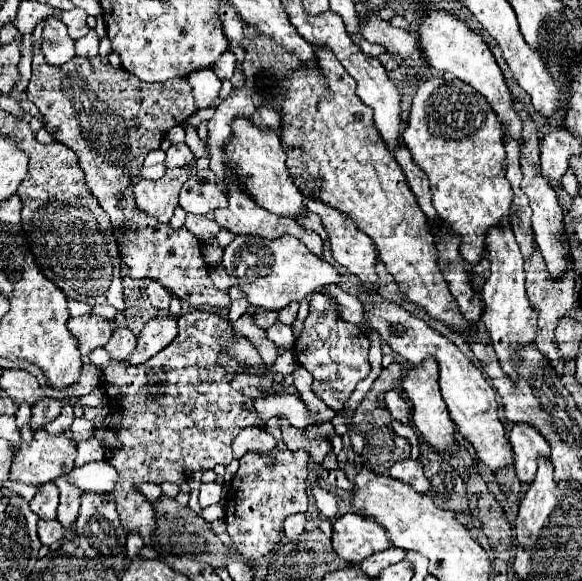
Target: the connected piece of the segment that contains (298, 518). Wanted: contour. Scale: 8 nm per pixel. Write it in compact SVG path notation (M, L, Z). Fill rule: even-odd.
M294 514L294 516L288 516L284 520L284 532L286 532L286 538L290 540L296 540L302 530L304 530L304 522L306 522L306 514Z

